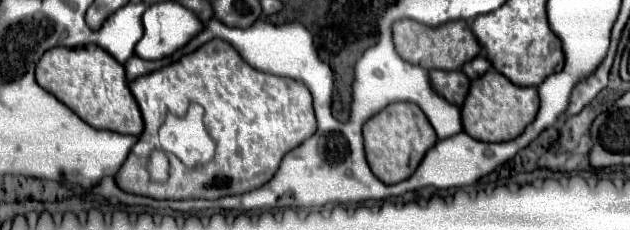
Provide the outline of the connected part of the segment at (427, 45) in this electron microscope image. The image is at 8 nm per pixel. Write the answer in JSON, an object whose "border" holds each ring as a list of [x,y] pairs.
{"border":[[[402,19],[392,25],[392,41],[394,41],[394,47],[398,49],[398,55],[406,63],[420,65],[424,69],[456,71],[466,61],[470,61],[474,55],[480,53],[480,45],[468,27],[470,27],[468,21],[450,21],[440,27],[426,27],[416,21]]]}

